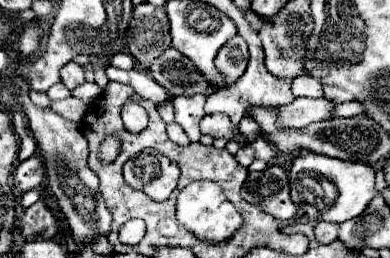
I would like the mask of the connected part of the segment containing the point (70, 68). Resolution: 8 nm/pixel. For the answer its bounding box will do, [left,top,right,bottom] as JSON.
[60,62,84,90]

